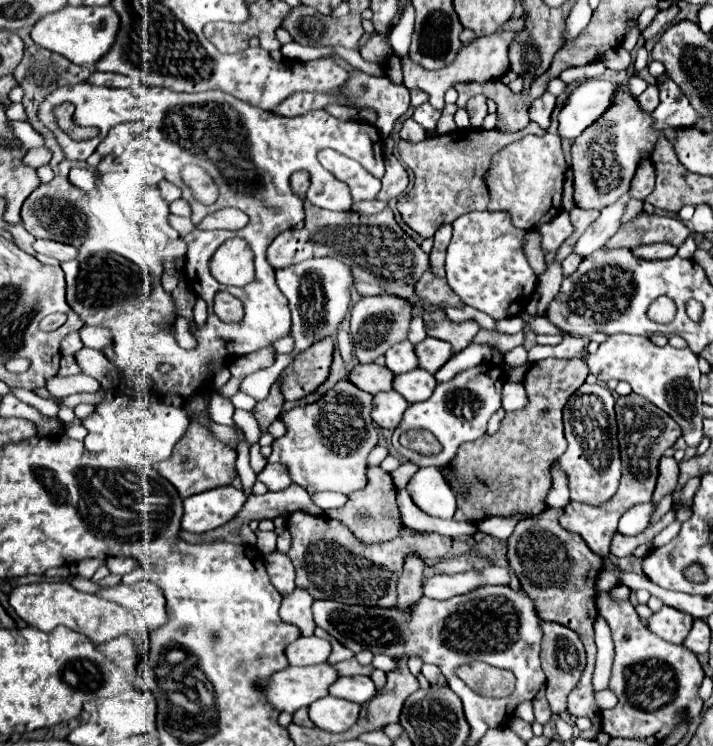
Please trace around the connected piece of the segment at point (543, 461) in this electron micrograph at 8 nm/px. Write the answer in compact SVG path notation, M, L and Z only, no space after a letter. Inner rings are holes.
M584 350L584 356L578 358L544 358L534 362L524 378L530 400L528 406L518 412L508 412L494 436L484 434L480 440L464 442L458 448L458 456L450 468L456 468L456 476L466 484L464 488L472 488L472 492L480 496L480 504L458 498L454 520L478 522L486 516L536 516L546 508L544 498L552 486L550 464L562 456L568 446L562 428L562 408L590 374L586 354ZM524 504L532 508L524 508Z

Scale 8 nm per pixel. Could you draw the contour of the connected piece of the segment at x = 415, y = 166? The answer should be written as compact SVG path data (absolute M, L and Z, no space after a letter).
M468 128L442 136L428 136L420 144L400 140L397 146L400 160L414 172L414 188L396 204L402 220L422 238L430 238L442 224L452 224L458 216L470 210L486 210L490 192L484 174L490 168L492 154L526 134L530 134L530 130L506 134L498 130Z

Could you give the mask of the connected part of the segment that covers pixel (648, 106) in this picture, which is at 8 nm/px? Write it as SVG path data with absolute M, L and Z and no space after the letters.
M652 84L652 86L648 86L642 94L640 94L640 98L638 98L638 106L644 110L644 112L652 112L656 106L658 106L658 86L656 84Z

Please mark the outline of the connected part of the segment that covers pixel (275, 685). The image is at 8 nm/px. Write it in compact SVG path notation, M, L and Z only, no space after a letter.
M328 662L316 666L290 666L264 682L266 698L280 712L296 712L328 696L328 688L336 678L338 672Z

